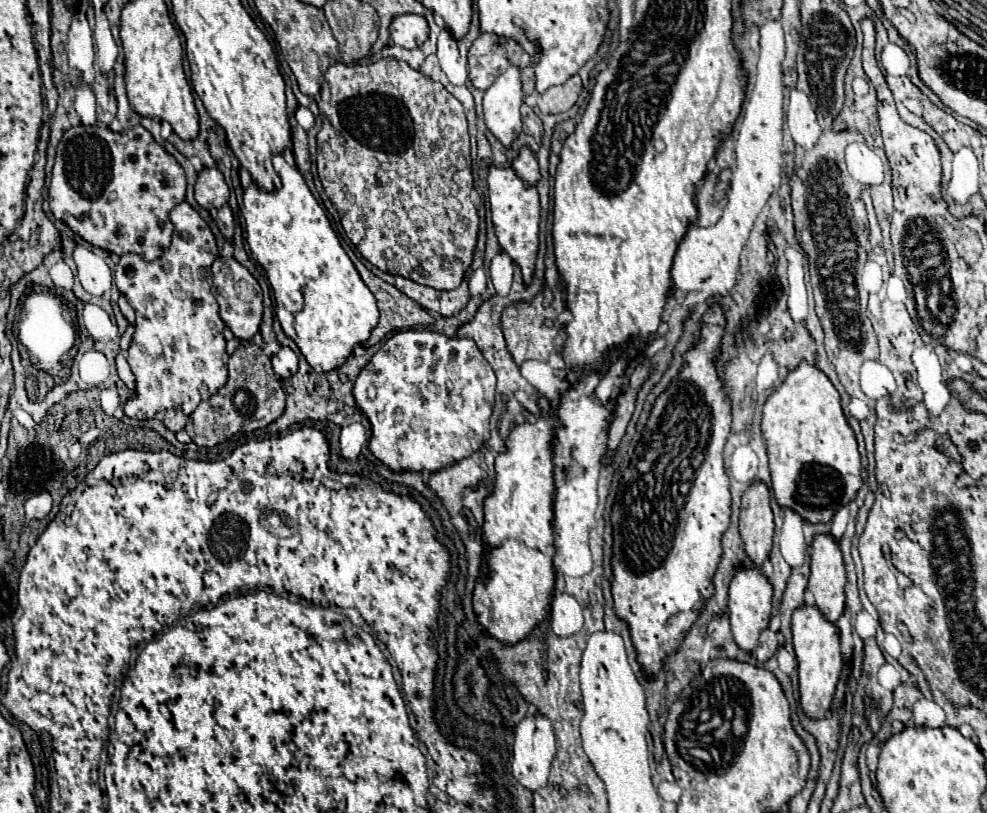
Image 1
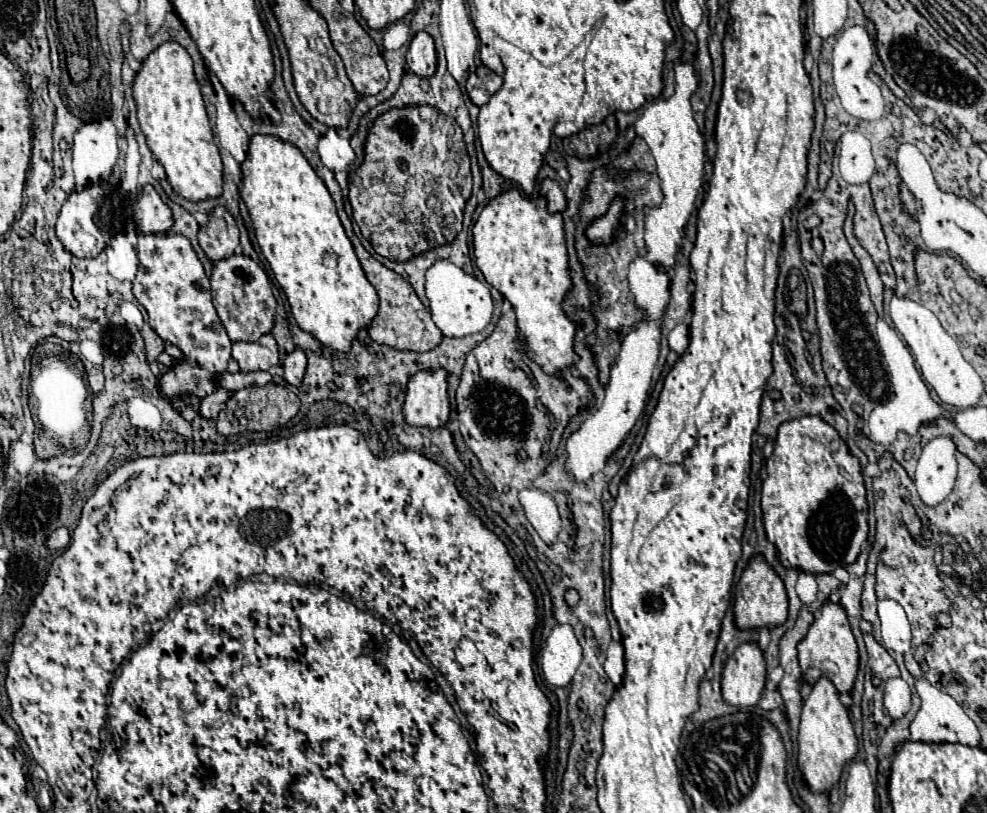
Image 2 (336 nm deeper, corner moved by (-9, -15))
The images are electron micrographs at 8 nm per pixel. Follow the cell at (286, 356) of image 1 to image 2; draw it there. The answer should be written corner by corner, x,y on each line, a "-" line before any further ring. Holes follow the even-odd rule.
295,349
293,353
289,353
283,361
285,381
289,385
301,385
303,375
305,375
305,367
307,367
307,359
305,359
305,353
301,349

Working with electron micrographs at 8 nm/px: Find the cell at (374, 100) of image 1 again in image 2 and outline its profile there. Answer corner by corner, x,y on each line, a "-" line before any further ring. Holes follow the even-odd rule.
407,105
407,107
391,107
389,111
381,113
373,125
369,127
369,133
367,133
367,139
363,143
363,151
365,151
365,157
363,157
363,163
353,169
349,173
349,203
351,203
351,209
353,209
353,219
357,221
359,229
361,229
361,235
367,237
367,241
371,243
373,251
381,257
387,257
391,261
399,261
399,263
405,263
405,261
411,261
413,257
417,255
425,255
427,251
435,249
435,247
441,247
441,245
447,245
447,243
453,243
457,233
461,231
461,225
463,225
463,211
465,211
465,205
471,197
471,185
473,185
473,179
471,179
471,159
467,155
467,149
465,149
465,141
463,141
463,131
461,127
457,125
457,121
445,113
441,113
439,109
431,107
431,105

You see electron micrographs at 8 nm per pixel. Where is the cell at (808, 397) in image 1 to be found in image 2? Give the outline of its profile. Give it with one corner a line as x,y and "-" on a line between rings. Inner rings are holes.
805,415
779,425
773,453
767,459
761,507
767,539
779,549
781,563
785,563
785,567
831,573
835,567
853,563
867,539
867,499
859,459
851,455
847,443
839,437
835,427
817,415

